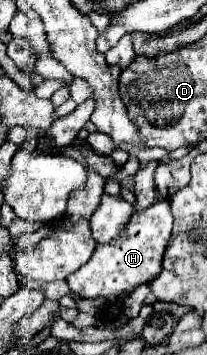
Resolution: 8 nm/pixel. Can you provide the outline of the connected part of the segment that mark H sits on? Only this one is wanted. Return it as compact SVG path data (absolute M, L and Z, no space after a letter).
M166 200L152 204L150 208L136 212L126 232L114 240L114 244L98 244L92 258L66 280L70 290L84 298L104 298L104 312L110 318L118 318L124 308L124 296L138 284L146 284L162 270L162 256L172 232L172 212Z

